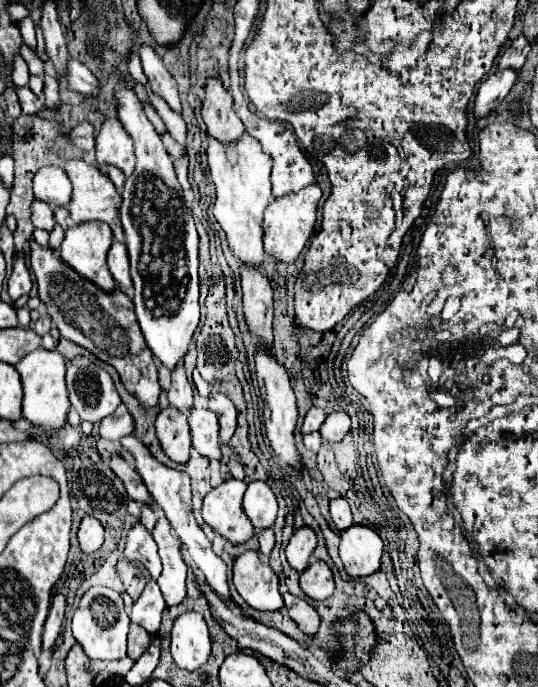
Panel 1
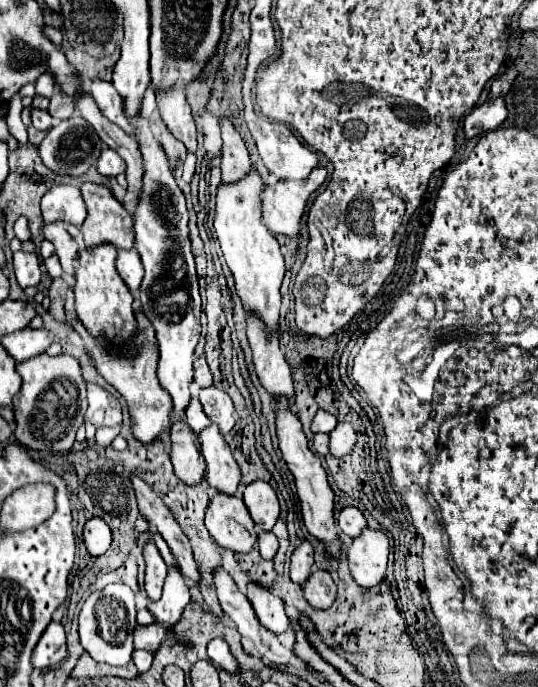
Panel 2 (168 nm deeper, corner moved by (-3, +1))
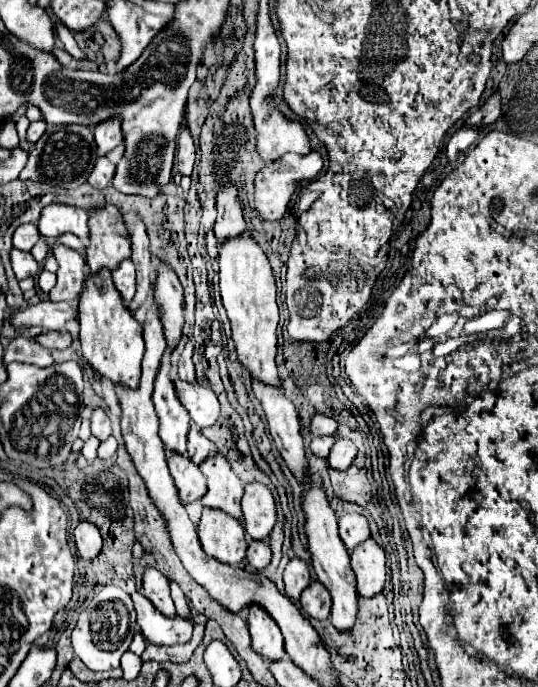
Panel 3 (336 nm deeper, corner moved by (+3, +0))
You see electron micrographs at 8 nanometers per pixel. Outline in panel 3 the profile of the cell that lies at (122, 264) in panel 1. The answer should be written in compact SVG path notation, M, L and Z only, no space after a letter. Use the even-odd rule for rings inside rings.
M131 259L123 261L117 271L113 271L115 289L121 293L121 299L129 303L135 295L135 265Z

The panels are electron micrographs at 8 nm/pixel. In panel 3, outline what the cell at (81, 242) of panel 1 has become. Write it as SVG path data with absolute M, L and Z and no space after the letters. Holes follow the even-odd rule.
M101 271L87 279L85 291L79 297L79 323L81 323L81 351L83 359L91 365L97 377L109 379L113 385L125 385L137 389L141 377L141 359L143 359L143 335L141 327L129 309L123 305L111 273Z

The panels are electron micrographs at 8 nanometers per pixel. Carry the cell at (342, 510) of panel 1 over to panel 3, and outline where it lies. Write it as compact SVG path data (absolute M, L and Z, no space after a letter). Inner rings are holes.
M347 513L339 517L339 537L343 539L347 551L353 551L365 539L369 539L369 525L363 515Z

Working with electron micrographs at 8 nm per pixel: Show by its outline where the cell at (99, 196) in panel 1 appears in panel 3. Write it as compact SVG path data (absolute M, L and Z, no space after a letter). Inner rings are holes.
M107 205L91 211L89 231L91 241L87 245L87 265L91 273L99 273L101 269L115 271L121 261L131 257L129 233L117 207Z

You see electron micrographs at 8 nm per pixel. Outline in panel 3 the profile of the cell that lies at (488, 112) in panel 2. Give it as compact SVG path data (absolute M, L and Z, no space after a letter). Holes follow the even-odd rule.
M465 127L459 129L459 131L449 139L449 143L447 143L445 155L447 155L449 163L455 161L461 153L465 153L465 151L479 139L479 133L481 133L481 131L477 131L477 129L465 129Z

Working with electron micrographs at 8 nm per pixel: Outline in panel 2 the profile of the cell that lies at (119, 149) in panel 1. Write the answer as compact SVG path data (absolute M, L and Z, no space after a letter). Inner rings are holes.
M103 148L99 160L97 160L97 170L103 174L103 176L117 176L121 172L125 172L125 164L123 160L119 158L117 152L111 152L111 148Z

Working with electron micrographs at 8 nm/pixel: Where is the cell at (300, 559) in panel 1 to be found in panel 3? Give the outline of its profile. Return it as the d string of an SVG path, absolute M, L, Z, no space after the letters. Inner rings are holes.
M291 557L283 573L283 583L285 583L285 595L289 599L299 599L303 589L311 585L309 565L299 557Z

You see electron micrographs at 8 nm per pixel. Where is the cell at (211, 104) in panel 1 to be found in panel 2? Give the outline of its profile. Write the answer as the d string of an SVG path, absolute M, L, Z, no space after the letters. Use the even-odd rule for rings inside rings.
M221 118L221 138L223 138L223 148L221 148L221 180L223 182L235 182L243 178L251 170L251 158L249 150L245 146L243 136L237 132L237 128L231 124L231 120Z

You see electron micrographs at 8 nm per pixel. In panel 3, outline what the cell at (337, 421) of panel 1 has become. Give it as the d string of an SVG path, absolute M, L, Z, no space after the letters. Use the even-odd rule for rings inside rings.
M337 439L329 457L327 457L327 461L329 461L331 469L345 471L345 469L351 467L355 457L357 457L357 447L349 439Z

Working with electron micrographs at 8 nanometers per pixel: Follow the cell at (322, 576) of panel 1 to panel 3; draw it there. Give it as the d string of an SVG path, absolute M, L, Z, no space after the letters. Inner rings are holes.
M313 581L303 593L301 593L301 609L305 611L307 617L311 619L327 619L331 613L331 595L329 591L319 583Z

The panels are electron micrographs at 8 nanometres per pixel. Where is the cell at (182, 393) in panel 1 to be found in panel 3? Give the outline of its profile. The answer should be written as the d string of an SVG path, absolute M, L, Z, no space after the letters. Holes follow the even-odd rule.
M191 427L191 431L189 431L187 451L189 451L189 459L195 465L201 465L201 461L205 461L207 457L215 457L219 453L215 443L211 443L207 437L203 437L197 427Z

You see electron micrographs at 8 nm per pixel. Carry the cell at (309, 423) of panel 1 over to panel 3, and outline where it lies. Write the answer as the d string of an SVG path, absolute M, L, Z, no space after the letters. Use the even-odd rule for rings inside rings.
M319 413L313 417L313 421L311 421L311 433L313 435L319 435L319 437L335 435L335 431L337 431L337 421L335 419L331 419L327 415L319 415Z

